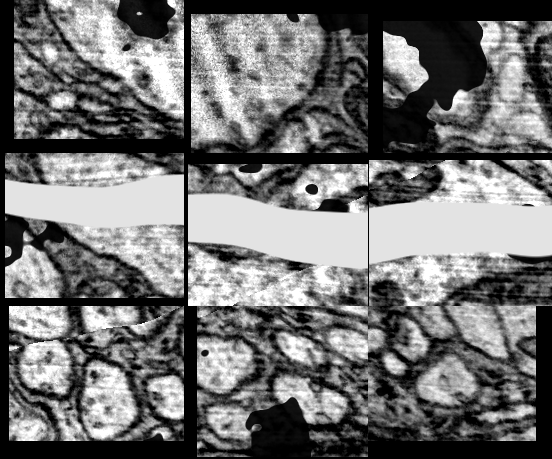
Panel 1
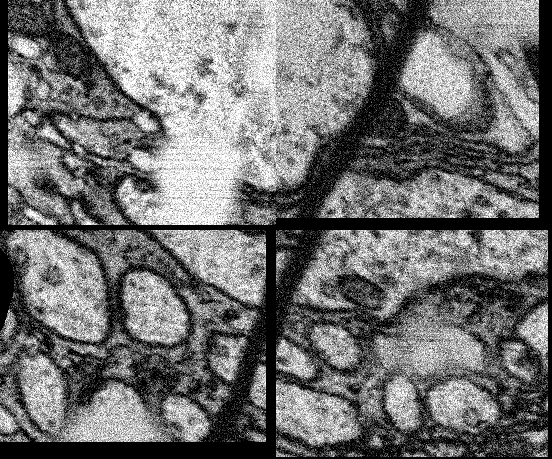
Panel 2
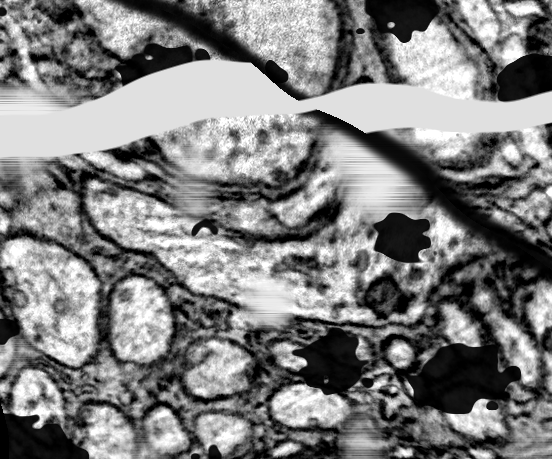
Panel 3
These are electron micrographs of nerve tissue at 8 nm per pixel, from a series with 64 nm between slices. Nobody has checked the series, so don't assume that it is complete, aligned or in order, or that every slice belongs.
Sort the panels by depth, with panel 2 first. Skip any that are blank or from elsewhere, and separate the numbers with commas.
2, 3, 1

